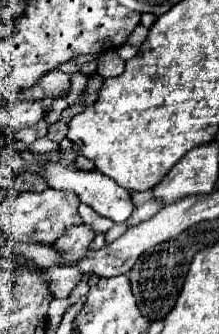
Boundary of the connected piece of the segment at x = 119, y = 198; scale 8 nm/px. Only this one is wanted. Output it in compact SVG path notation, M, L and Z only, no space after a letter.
M25 151L25 153L23 153L23 159L25 159L25 161L41 161L41 163L45 163L43 177L45 177L45 181L47 181L47 185L49 185L51 189L75 193L81 203L85 203L85 205L89 205L91 209L95 209L101 217L107 217L107 219L111 219L111 221L127 221L129 215L131 215L133 209L135 209L129 191L125 191L125 189L119 187L113 179L101 175L99 171L79 169L79 167L75 165L77 153L73 153L73 151L59 151L57 159L49 159L49 157L41 155L41 153Z

